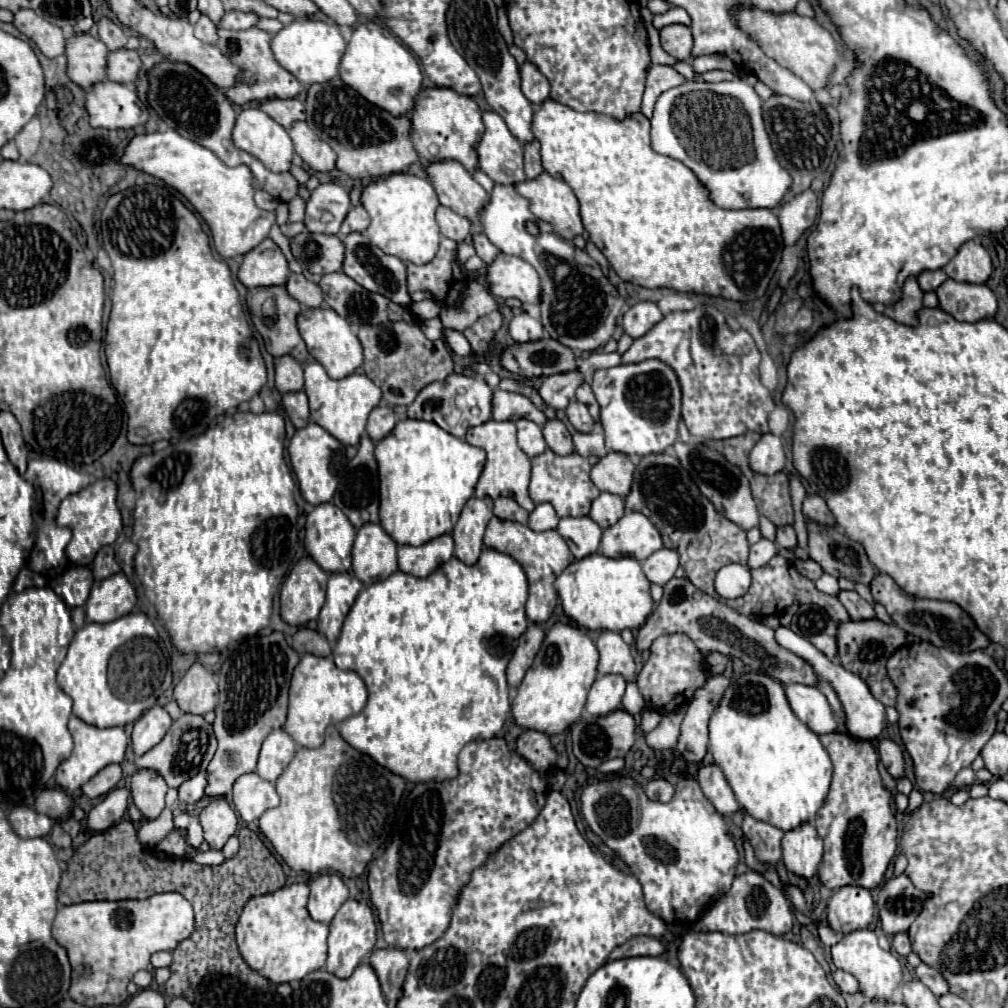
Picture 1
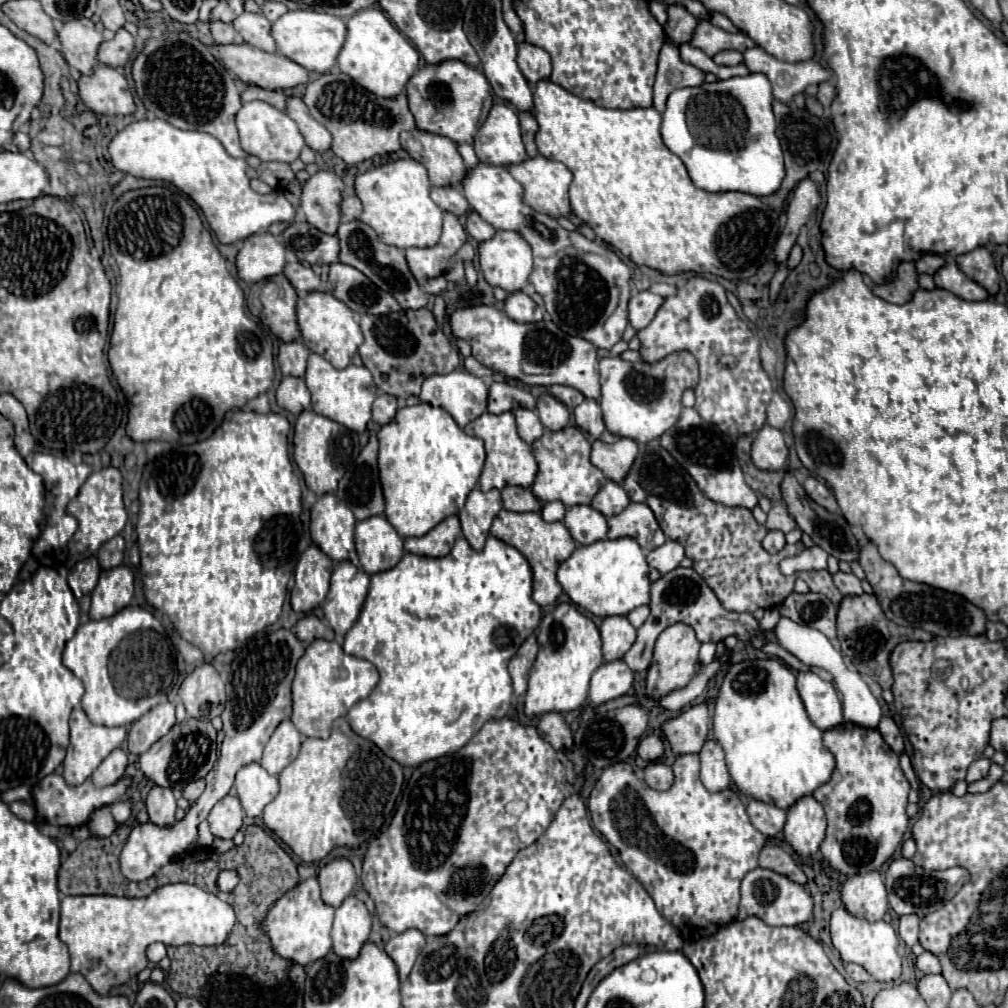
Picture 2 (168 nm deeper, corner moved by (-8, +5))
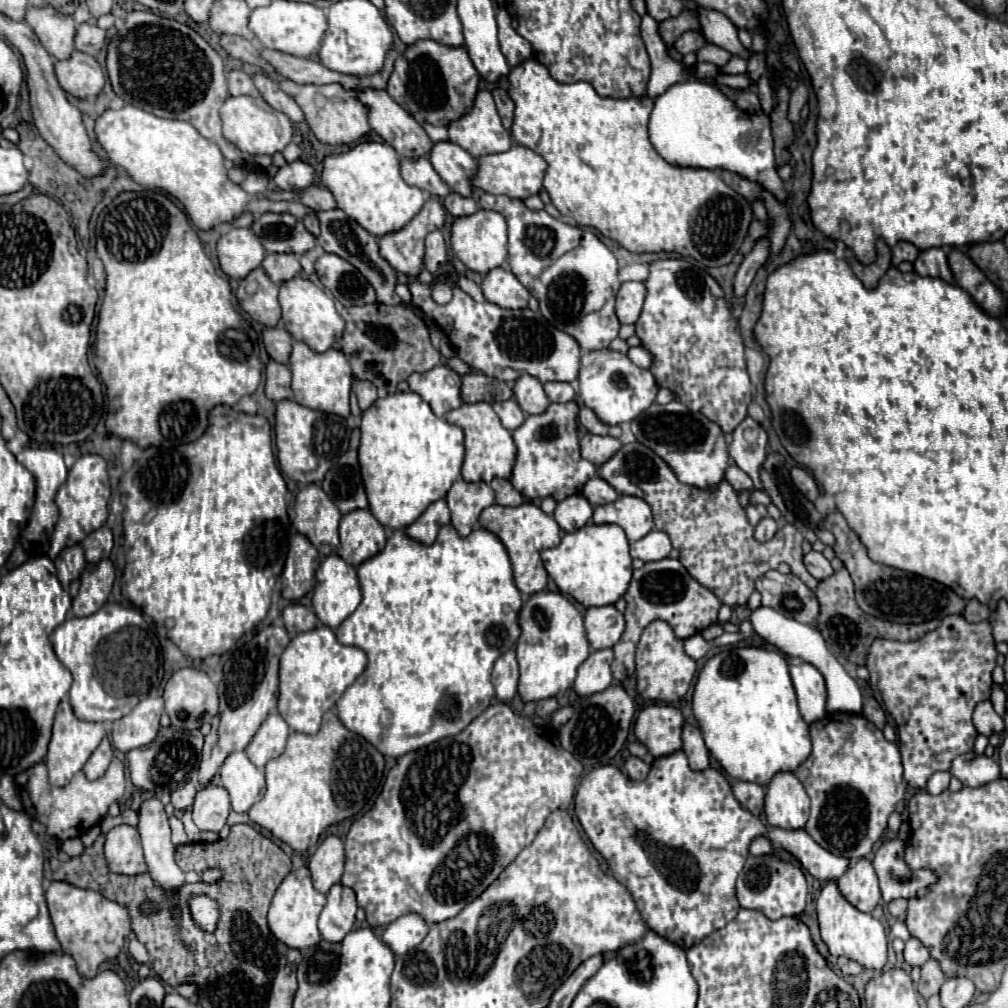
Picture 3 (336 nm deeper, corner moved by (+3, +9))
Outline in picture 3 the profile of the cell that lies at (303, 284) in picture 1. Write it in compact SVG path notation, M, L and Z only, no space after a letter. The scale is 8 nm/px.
M268 254L262 262L262 268L270 276L270 280L276 284L288 282L290 278L298 276L302 270L298 256L294 254Z

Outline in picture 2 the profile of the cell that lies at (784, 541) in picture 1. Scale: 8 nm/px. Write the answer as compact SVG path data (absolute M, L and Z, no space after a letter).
M775 502L773 508L769 510L767 514L767 524L765 524L769 530L781 530L781 532L789 532L795 528L795 522L793 518L789 516L787 512L787 506L783 502Z

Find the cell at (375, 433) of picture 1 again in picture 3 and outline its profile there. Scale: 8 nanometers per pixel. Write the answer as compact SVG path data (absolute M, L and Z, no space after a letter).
M356 382L354 392L356 392L356 398L358 398L358 404L360 404L360 410L362 410L362 412L368 410L368 408L378 400L376 386L370 384L370 382Z

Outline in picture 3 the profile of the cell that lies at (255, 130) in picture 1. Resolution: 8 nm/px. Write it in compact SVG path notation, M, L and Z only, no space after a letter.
M230 96L220 108L220 118L224 124L224 138L236 144L246 154L276 154L282 152L292 142L292 122L286 114L274 110L264 102L264 98L254 96Z

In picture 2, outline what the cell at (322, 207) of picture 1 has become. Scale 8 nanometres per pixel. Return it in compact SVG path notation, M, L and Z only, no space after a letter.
M319 170L307 182L303 182L303 186L301 186L301 206L299 208L301 208L305 220L311 226L315 226L317 230L321 230L325 234L335 234L337 226L339 226L337 206L341 204L341 198L343 198L343 180L331 170Z

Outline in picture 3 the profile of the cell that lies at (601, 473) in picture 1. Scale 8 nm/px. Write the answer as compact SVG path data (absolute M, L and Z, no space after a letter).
M584 434L584 438L580 440L582 458L590 460L594 466L602 466L602 462L608 462L620 448L622 448L622 442L612 436Z

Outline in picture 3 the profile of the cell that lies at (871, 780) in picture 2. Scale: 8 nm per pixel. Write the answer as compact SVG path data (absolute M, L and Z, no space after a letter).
M830 714L810 726L812 754L794 772L812 800L806 832L824 850L856 862L882 838L890 814L904 798L900 750L872 722L856 714Z

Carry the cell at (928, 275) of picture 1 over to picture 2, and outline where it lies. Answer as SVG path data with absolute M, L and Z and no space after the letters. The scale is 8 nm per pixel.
M923 254L921 258L915 260L917 272L925 272L925 274L931 274L931 276L933 276L943 264L945 264L945 258L943 258L943 256L937 256L937 254Z

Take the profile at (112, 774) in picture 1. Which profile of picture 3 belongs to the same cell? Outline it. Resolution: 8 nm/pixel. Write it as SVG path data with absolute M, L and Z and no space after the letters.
M104 738L104 740L100 742L100 746L92 752L92 756L88 758L88 762L84 764L84 774L86 774L86 778L90 778L90 780L102 778L102 774L106 774L106 770L108 770L108 766L110 766L112 758L114 758L112 746L110 746L108 738Z

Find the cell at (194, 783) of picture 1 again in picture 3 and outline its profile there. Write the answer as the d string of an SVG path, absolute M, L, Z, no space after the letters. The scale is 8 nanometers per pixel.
M186 782L184 786L178 786L174 792L172 792L172 806L176 810L184 810L188 806L192 806L194 802L194 796L196 796L196 784L194 782Z

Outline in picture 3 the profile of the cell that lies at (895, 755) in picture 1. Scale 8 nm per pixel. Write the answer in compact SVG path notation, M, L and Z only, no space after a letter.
M874 698L866 700L864 710L862 710L862 716L864 716L866 720L874 722L874 726L878 726L880 730L886 726L886 714L884 714L884 710L880 708L880 704L878 704Z

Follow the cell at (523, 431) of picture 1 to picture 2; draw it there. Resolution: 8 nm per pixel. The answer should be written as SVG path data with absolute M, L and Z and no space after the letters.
M517 408L513 410L515 414L515 420L517 420L517 430L519 430L519 436L531 444L533 440L537 440L541 434L543 434L543 426L537 418L537 412L535 410L527 410L527 408Z

